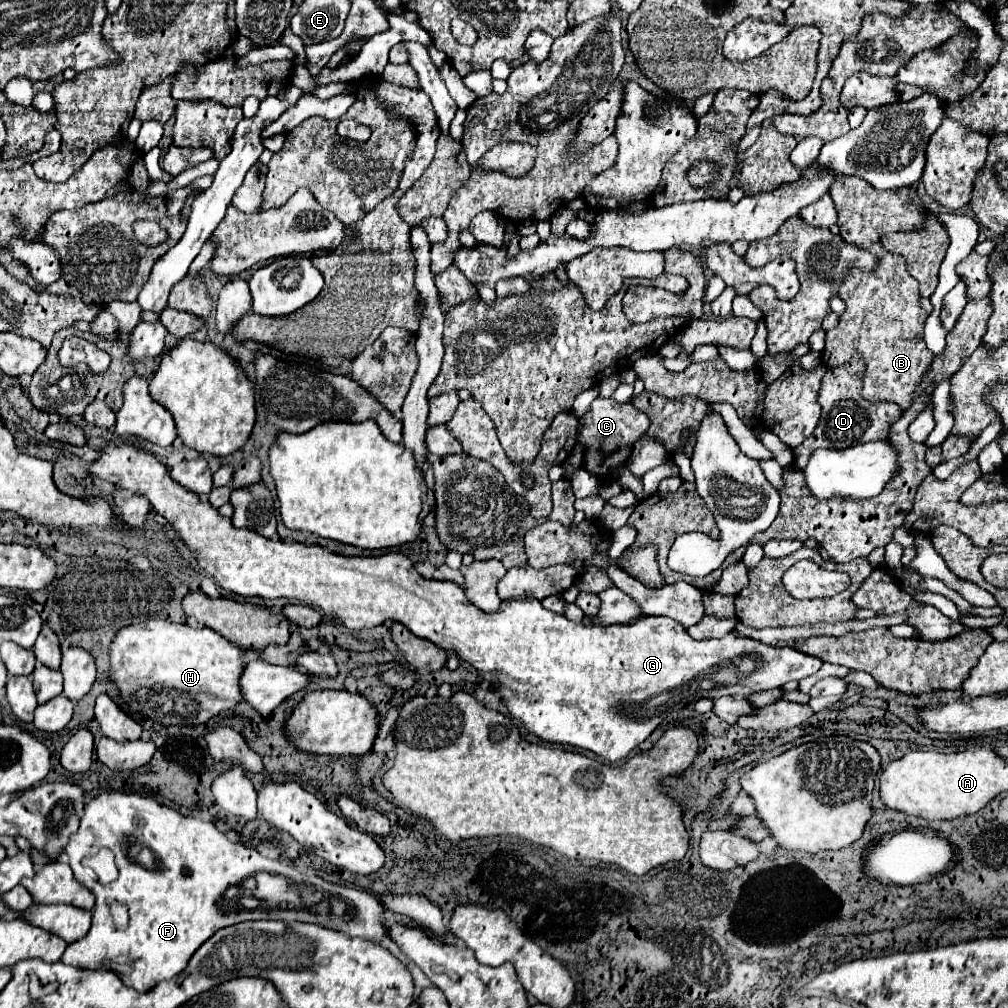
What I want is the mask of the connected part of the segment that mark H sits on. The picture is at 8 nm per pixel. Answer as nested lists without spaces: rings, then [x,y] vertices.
[[[149,619],[143,623],[127,625],[119,629],[109,645],[111,657],[111,681],[119,689],[121,701],[131,713],[153,719],[161,725],[203,725],[221,711],[233,709],[241,701],[239,677],[243,673],[243,663],[239,659],[241,649],[217,631],[209,627],[195,629],[187,623],[171,623],[163,619]]]

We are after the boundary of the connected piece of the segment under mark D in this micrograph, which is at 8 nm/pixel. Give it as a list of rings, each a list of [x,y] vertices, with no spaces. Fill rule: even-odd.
[[[855,357],[853,361],[849,361],[843,367],[829,367],[823,375],[821,381],[821,389],[819,389],[819,405],[821,405],[821,419],[819,425],[815,427],[815,431],[811,433],[809,439],[805,439],[799,447],[793,449],[795,455],[795,465],[801,469],[805,467],[809,455],[819,449],[819,447],[827,447],[827,449],[847,449],[851,445],[859,445],[859,443],[867,443],[867,441],[879,441],[887,437],[889,425],[895,423],[901,417],[901,409],[891,403],[891,401],[879,401],[879,403],[869,403],[865,399],[859,397],[859,375],[851,375],[851,363],[859,363],[859,357]]]

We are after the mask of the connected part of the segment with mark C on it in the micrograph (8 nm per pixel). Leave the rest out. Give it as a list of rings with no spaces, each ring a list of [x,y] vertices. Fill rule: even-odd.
[[[597,397],[591,405],[591,409],[579,419],[579,433],[577,439],[585,443],[583,453],[583,467],[597,475],[603,483],[609,481],[611,471],[619,465],[625,465],[625,461],[631,457],[631,445],[647,431],[649,419],[645,413],[637,411],[631,403],[615,403],[613,399]]]

